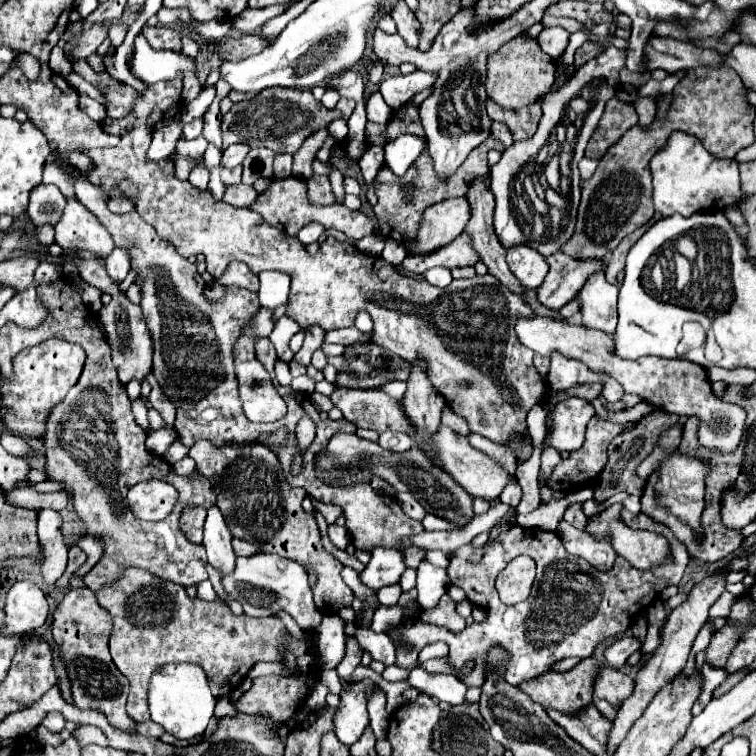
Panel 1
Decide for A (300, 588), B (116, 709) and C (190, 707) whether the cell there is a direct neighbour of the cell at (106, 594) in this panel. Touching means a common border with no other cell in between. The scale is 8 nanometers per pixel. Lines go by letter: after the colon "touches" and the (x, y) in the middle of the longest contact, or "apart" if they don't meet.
A: touches (258, 617)
B: touches (112, 658)
C: touches (174, 662)

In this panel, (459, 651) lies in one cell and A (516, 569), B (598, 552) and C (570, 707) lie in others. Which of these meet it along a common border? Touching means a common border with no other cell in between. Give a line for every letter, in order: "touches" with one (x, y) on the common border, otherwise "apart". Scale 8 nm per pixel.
A: touches (532, 580)
B: touches (583, 557)
C: touches (533, 677)

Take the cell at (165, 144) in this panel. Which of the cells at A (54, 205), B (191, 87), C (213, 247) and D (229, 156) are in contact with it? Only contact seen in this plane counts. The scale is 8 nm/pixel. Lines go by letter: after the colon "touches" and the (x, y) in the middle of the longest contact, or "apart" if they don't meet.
A: apart
B: apart
C: touches (149, 147)
D: apart

